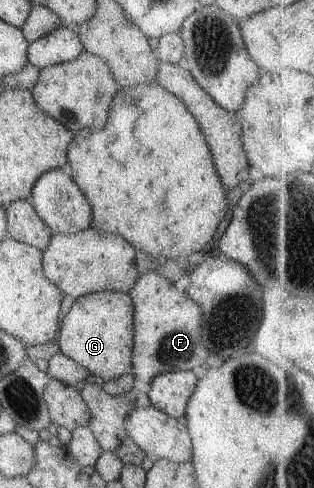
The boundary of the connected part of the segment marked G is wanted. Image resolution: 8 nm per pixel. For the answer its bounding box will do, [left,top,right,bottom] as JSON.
[58,291,133,381]

